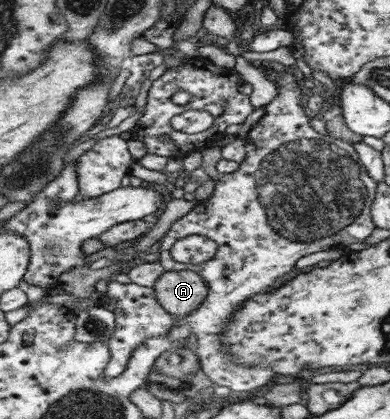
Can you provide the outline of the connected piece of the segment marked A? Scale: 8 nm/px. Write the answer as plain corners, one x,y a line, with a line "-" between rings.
190,269
166,271
154,287
161,304
177,319
190,316
210,295
205,279

